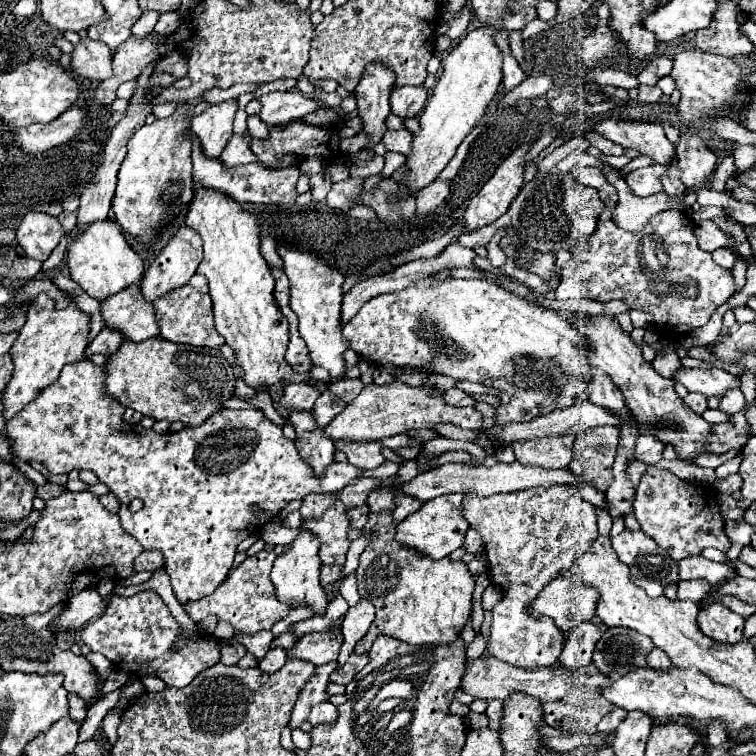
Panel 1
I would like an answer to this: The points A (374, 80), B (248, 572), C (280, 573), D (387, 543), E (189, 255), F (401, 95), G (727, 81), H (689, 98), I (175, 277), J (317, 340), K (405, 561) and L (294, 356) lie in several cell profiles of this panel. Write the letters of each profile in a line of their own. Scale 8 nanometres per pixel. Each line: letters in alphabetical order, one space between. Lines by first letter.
A
B
C
D K
E I
F
G H
J
L

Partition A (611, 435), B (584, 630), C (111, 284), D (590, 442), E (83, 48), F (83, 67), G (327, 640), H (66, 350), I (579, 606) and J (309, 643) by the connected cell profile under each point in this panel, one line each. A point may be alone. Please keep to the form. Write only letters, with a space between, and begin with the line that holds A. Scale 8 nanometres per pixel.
A D
B
C
E F
G J
H
I

